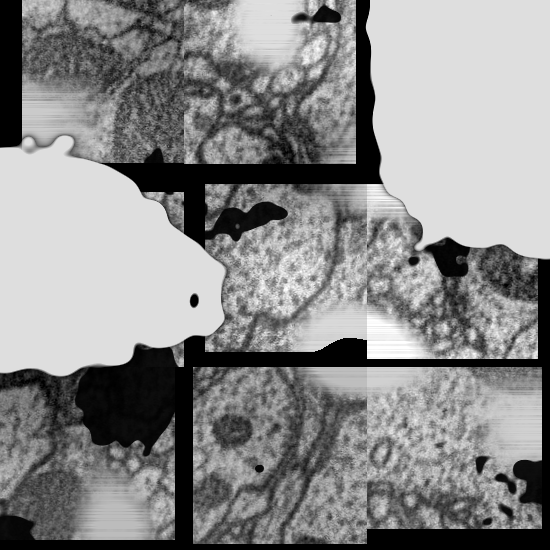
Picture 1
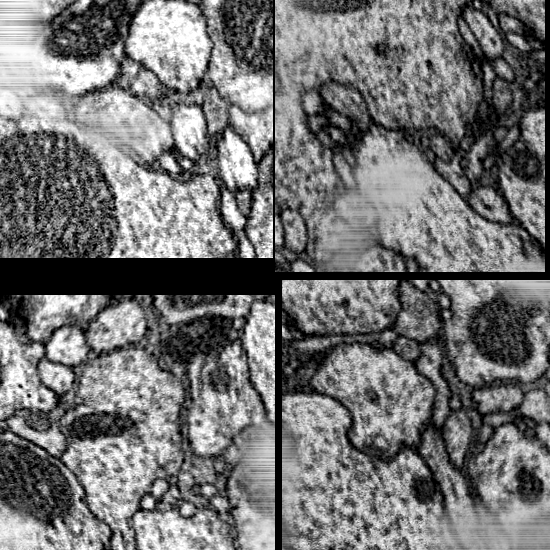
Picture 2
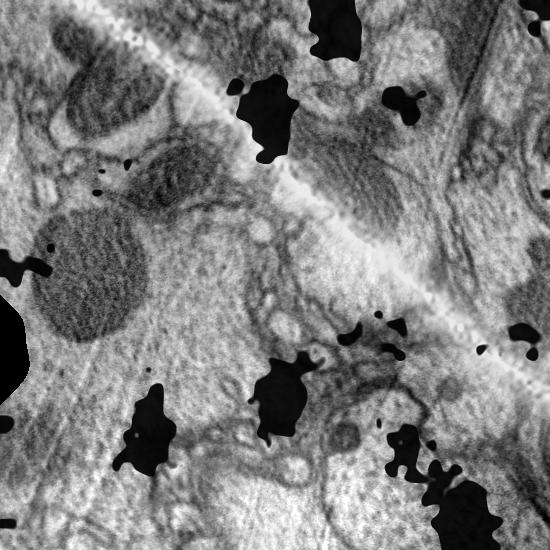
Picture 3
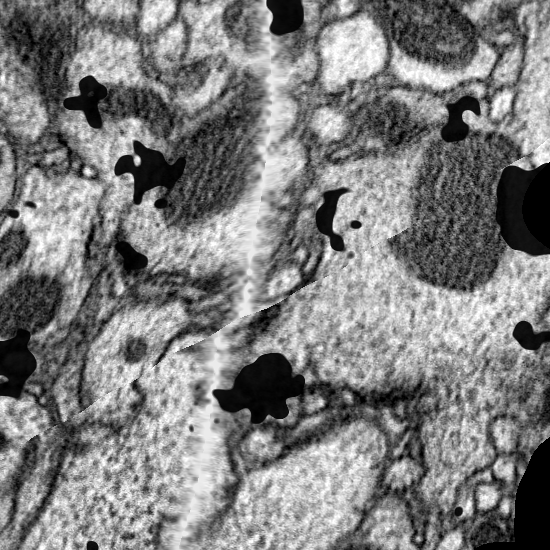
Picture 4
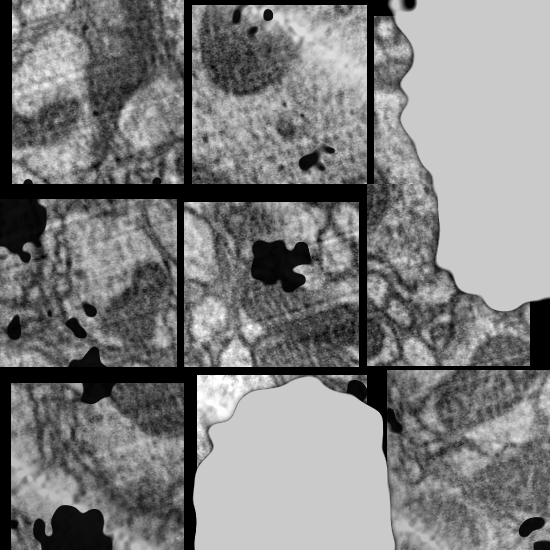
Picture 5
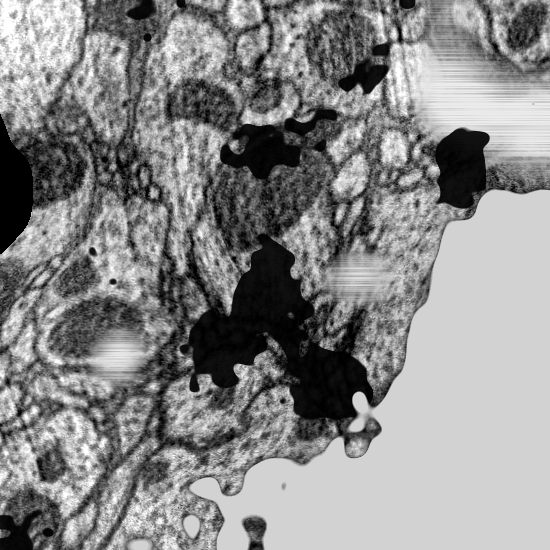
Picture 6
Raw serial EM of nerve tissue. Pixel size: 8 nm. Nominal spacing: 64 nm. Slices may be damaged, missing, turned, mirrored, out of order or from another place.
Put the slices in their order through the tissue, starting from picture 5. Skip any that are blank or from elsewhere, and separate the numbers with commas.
5, 1, 3, 4, 6, 2

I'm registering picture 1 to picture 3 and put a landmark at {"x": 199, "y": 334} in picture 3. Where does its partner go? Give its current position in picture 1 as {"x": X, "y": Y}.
{"x": 396, "y": 403}

